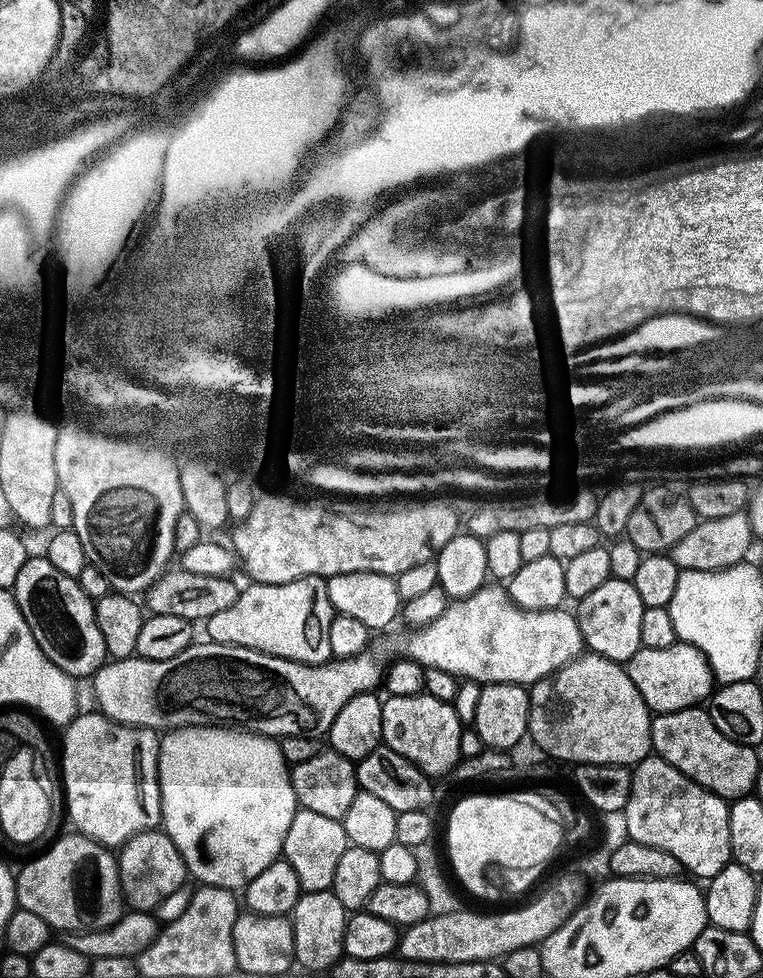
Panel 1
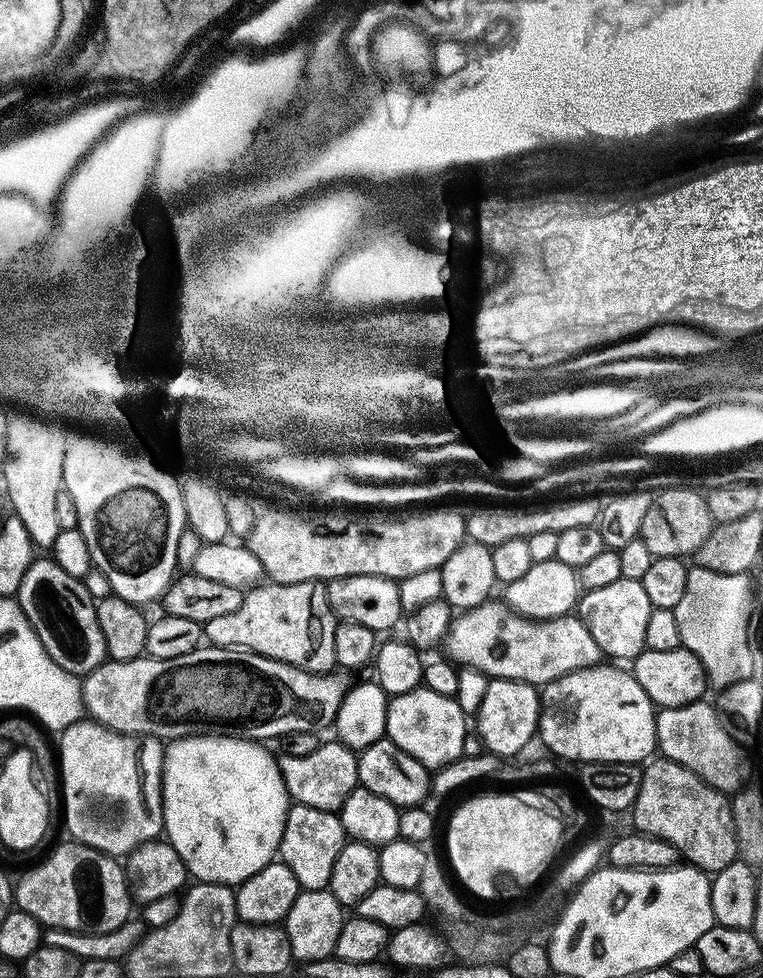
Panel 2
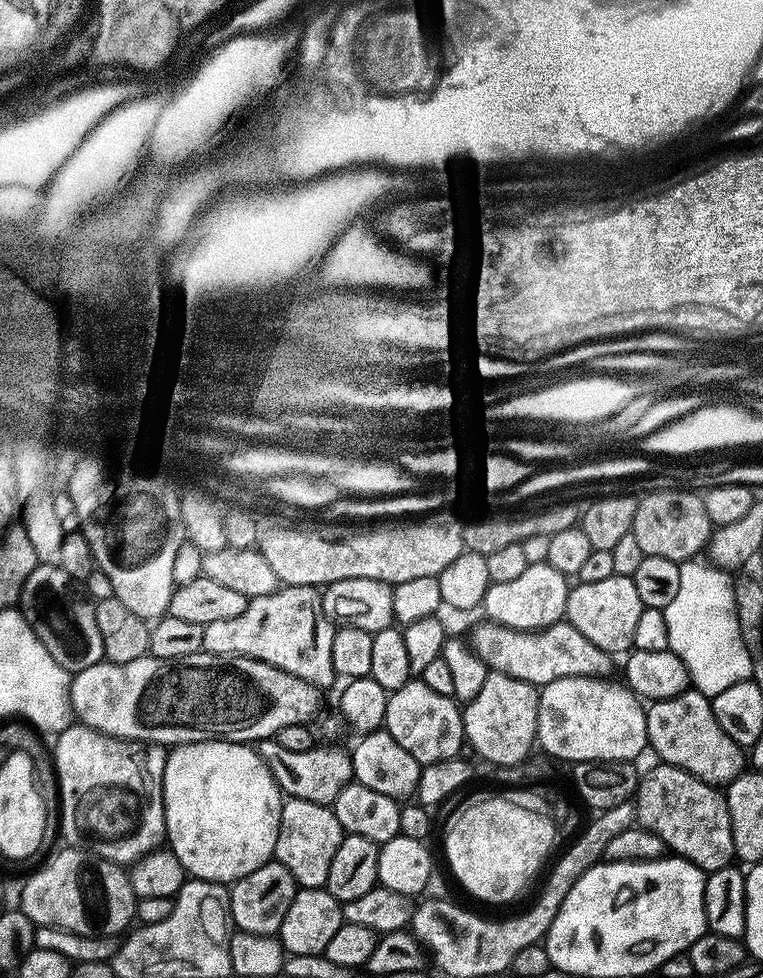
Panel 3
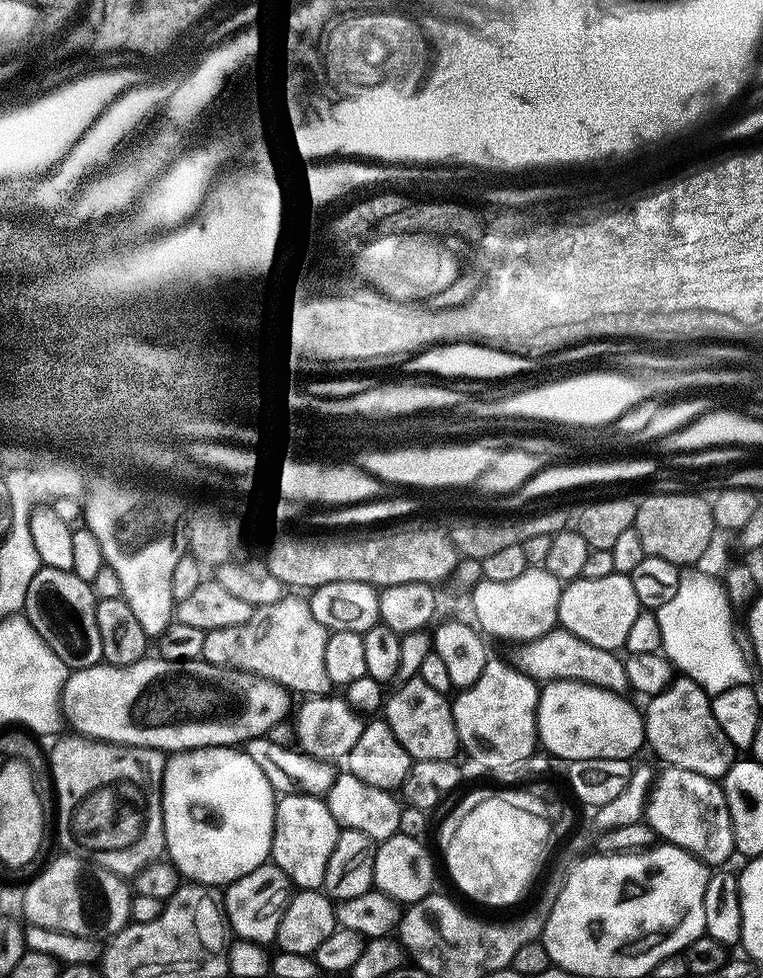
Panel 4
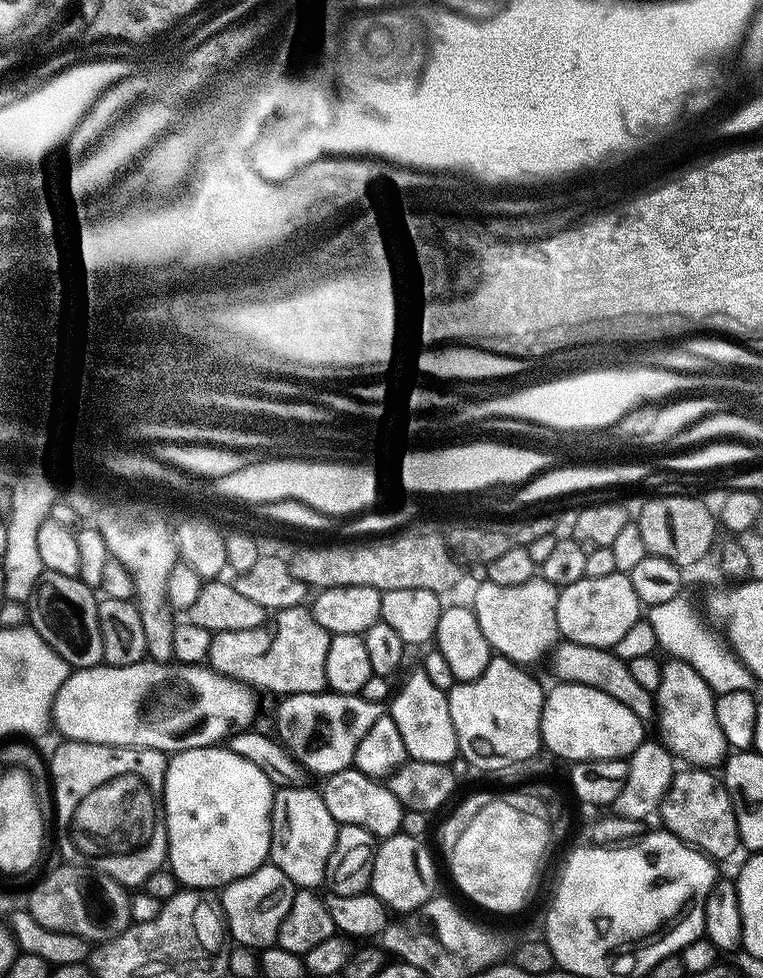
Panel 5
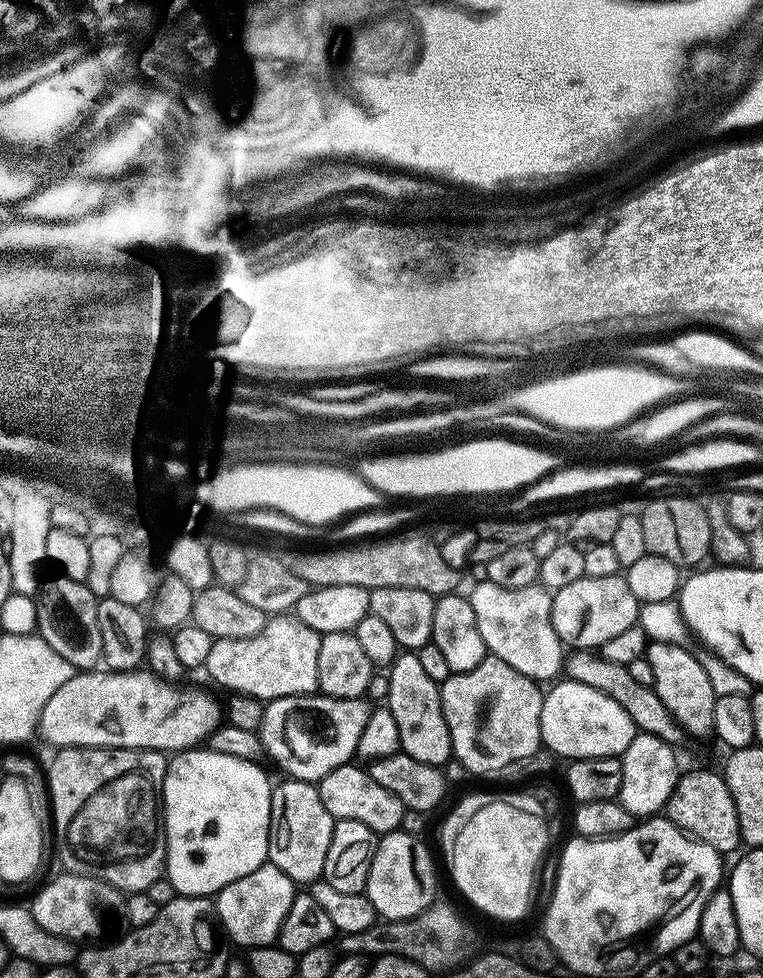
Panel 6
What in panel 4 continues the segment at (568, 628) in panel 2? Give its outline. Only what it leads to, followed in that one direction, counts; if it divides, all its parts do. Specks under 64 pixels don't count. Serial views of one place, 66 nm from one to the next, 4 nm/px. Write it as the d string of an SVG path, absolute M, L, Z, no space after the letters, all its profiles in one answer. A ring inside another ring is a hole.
M557 626L541 640L537 640L525 648L528 649L524 652L522 671L537 682L577 680L611 692L624 694L629 691L626 666L616 652L602 650L598 646L590 646L590 642L582 642L582 638L570 634L565 628Z

